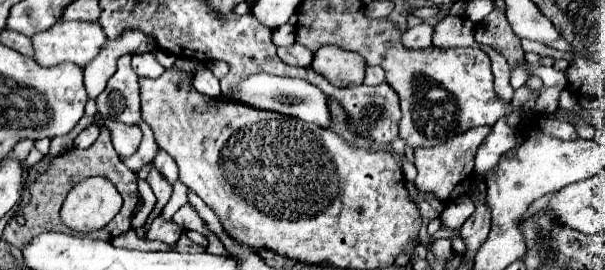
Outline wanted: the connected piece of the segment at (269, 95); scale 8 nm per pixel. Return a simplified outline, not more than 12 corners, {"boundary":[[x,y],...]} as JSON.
{"boundary":[[258,73],[226,99],[328,127],[324,93]]}

